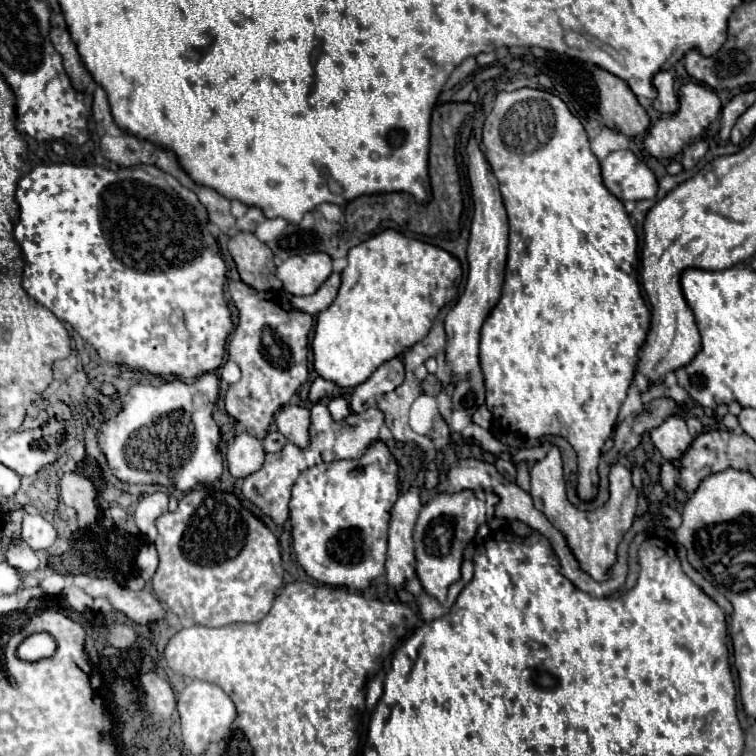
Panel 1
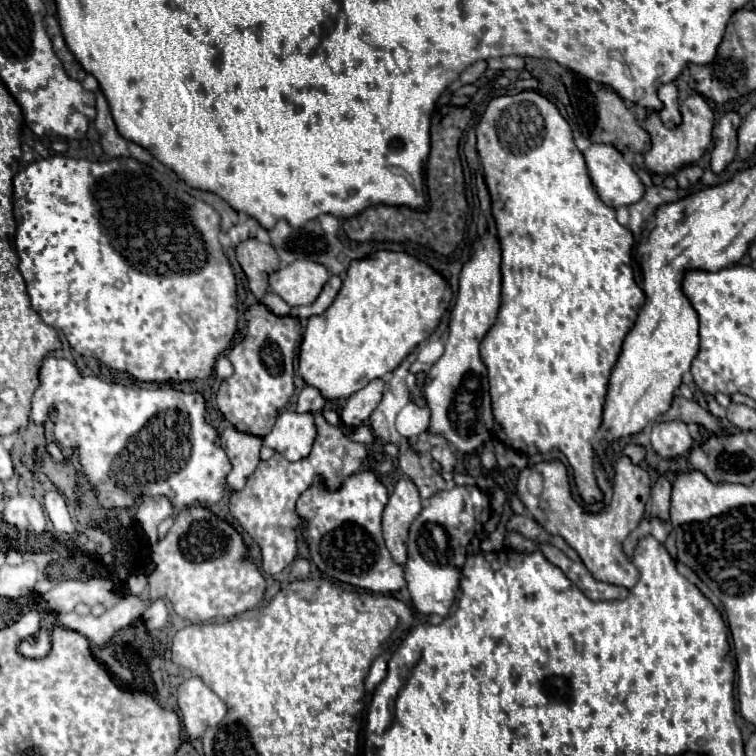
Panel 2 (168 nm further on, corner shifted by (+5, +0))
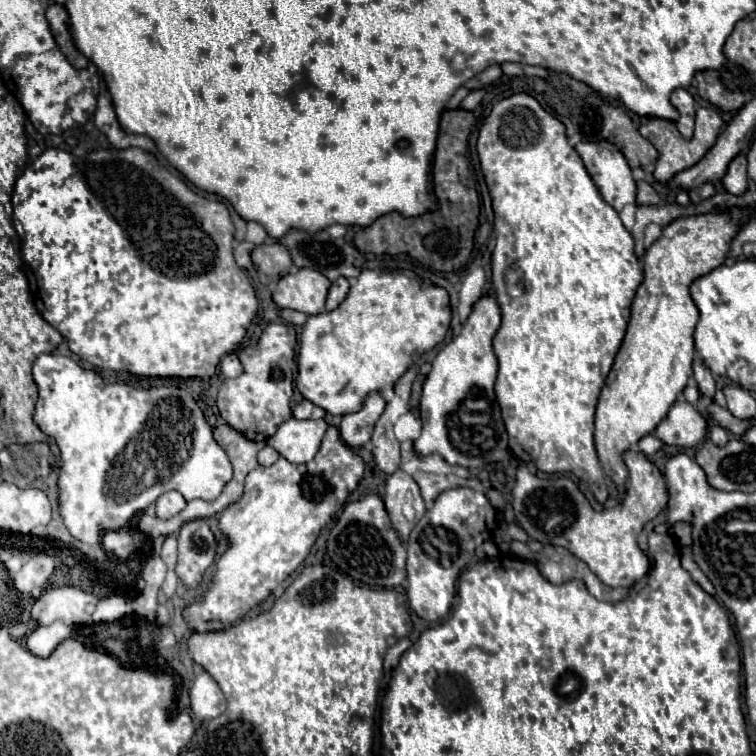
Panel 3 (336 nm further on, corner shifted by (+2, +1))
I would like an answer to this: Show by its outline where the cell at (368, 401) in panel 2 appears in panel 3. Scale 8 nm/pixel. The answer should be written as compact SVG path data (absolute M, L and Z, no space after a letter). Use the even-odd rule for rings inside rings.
M371 392L363 400L361 410L357 410L353 414L345 414L343 422L339 426L339 432L341 432L341 438L345 440L345 444L349 444L351 448L357 448L357 446L363 446L365 442L369 442L369 438L373 434L373 426L375 426L377 418L381 416L383 408L385 408L385 400L381 398L381 394Z

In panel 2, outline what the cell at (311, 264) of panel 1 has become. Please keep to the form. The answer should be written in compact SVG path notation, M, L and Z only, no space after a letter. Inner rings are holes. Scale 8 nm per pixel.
M298 259L272 273L270 287L290 307L300 307L314 303L328 279L330 273L324 265L308 259Z

